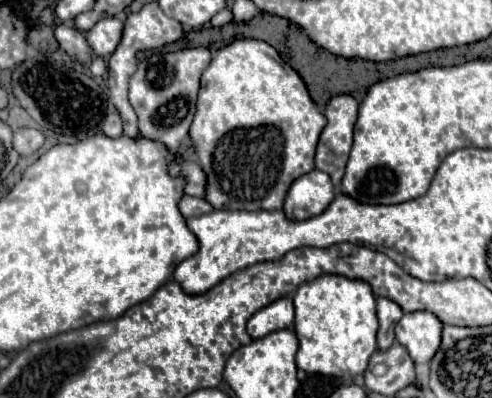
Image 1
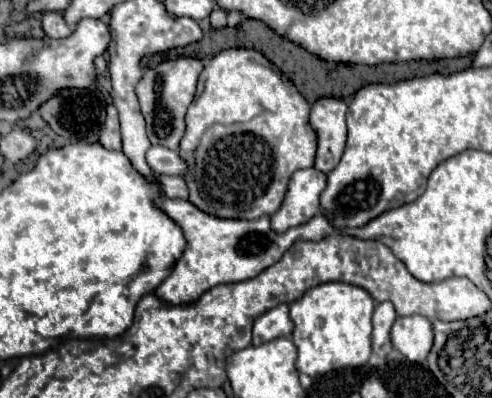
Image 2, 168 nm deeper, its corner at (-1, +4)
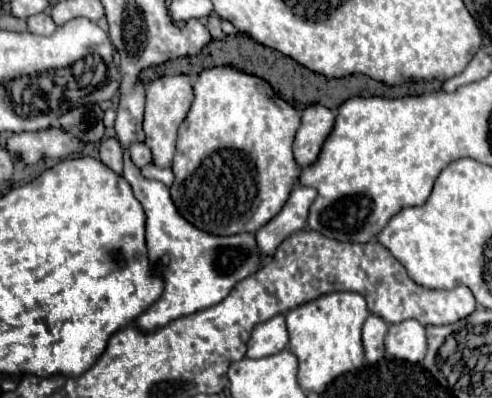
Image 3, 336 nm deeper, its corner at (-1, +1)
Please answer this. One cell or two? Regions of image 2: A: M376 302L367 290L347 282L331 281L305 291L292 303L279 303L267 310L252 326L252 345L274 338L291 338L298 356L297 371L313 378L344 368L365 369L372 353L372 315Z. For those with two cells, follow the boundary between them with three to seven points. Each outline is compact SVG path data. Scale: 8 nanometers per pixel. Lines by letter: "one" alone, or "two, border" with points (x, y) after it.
A: two, border (289, 304), (289, 314), (293, 323), (291, 337)

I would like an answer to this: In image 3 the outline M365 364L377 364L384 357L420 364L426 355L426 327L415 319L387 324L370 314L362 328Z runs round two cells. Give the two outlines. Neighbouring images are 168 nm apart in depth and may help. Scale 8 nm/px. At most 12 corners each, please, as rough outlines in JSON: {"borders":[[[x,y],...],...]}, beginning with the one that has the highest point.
{"borders":[[[370,314],[362,328],[365,364],[387,357],[388,324]],[[415,319],[388,324],[387,357],[420,364],[426,327]]]}

